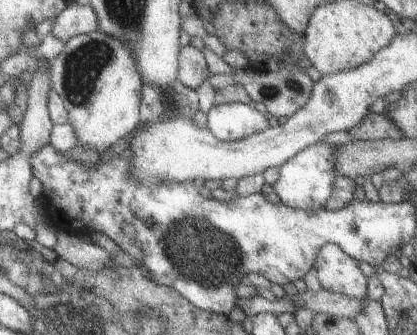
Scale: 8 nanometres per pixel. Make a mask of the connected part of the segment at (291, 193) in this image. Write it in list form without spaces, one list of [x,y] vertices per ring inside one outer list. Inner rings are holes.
[[[320,139],[314,144],[292,155],[285,163],[278,167],[277,179],[271,184],[273,193],[280,202],[291,209],[315,211],[323,208],[326,199],[329,199],[335,175],[335,154],[337,147]]]

